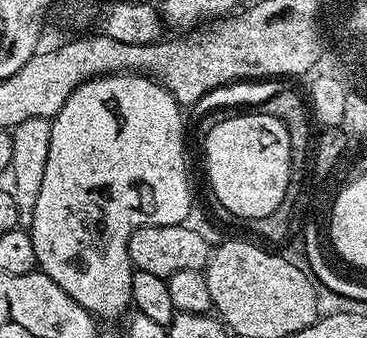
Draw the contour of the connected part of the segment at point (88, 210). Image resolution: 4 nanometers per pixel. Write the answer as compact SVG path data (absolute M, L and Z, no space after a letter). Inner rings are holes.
M125 73L86 81L70 93L66 105L52 119L50 157L46 157L46 174L30 228L36 266L93 317L123 316L129 310L134 268L128 259L128 242L132 234L140 227L183 224L192 211L180 114L180 104L162 84L146 75Z

